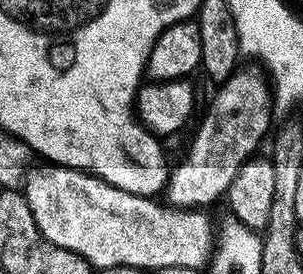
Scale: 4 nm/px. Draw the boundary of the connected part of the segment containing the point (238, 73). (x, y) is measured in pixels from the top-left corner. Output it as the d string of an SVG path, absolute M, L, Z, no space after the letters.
M241 65L235 69L226 81L219 83L215 87L216 95L212 98L212 103L208 106L208 115L200 122L200 127L196 130L196 135L192 138L192 143L188 146L188 151L184 154L184 159L173 168L172 174L166 178L167 200L176 208L208 208L211 202L216 202L225 197L242 164L257 153L260 141L264 137L269 137L268 124L274 115L274 99L270 78L259 65Z

